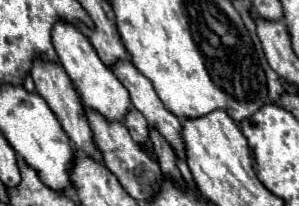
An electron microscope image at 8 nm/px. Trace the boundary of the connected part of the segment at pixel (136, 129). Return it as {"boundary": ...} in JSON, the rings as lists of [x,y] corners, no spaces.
{"boundary":[[[130,109],[130,113],[126,115],[126,121],[124,121],[126,129],[130,131],[132,139],[140,145],[148,145],[150,143],[150,125],[148,121],[144,119],[144,115],[138,111],[138,109]]]}

